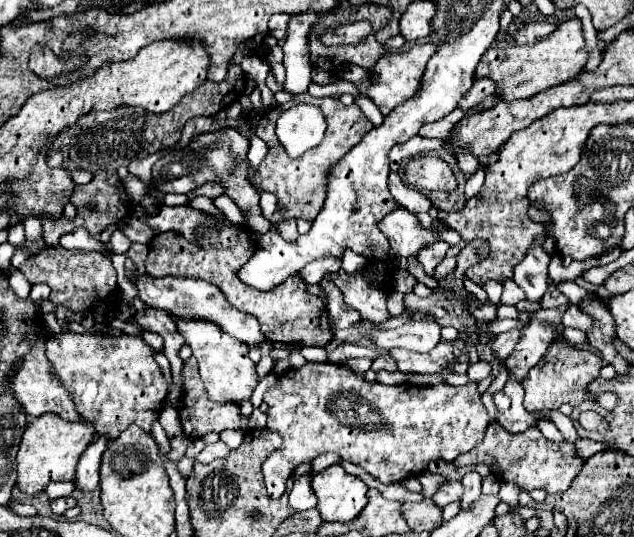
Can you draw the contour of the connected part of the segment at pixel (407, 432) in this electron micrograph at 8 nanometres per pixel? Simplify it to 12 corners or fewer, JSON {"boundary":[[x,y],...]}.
{"boundary":[[308,361],[264,393],[272,499],[334,451],[382,483],[490,425],[476,383],[362,381]]}

